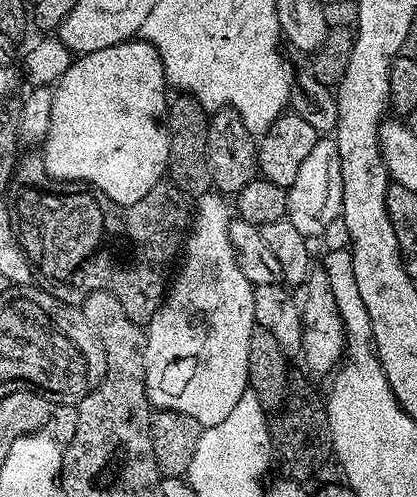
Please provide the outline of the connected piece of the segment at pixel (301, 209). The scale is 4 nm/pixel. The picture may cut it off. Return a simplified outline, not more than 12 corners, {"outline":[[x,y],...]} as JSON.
{"outline":[[321,139],[286,186],[287,215],[322,238],[343,211],[341,159]]}

